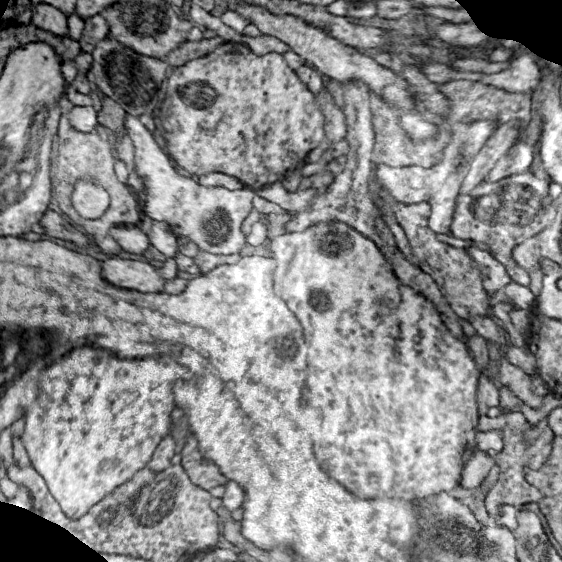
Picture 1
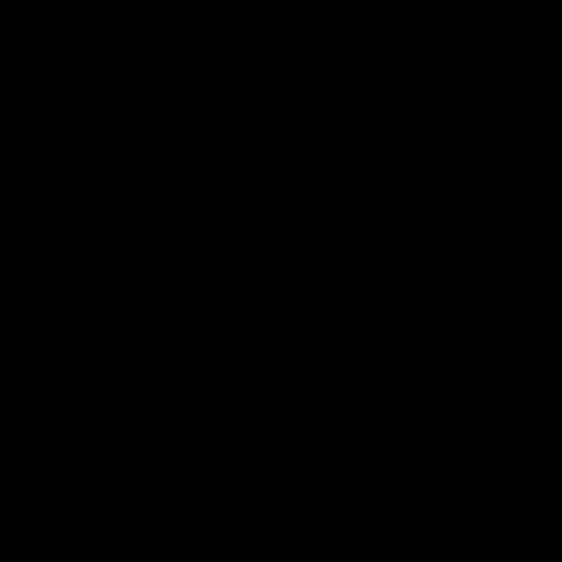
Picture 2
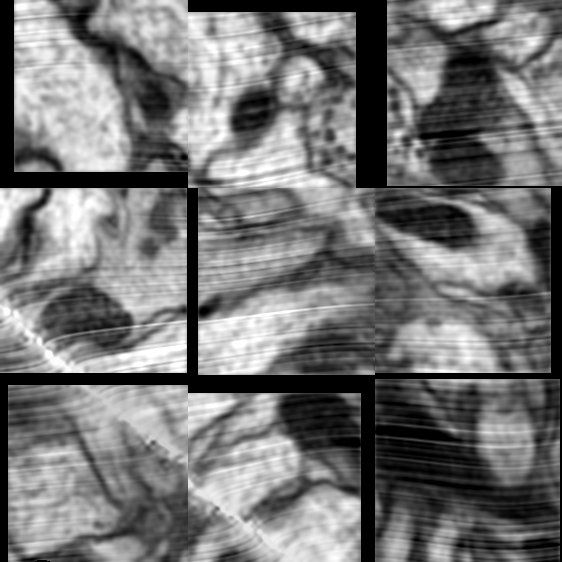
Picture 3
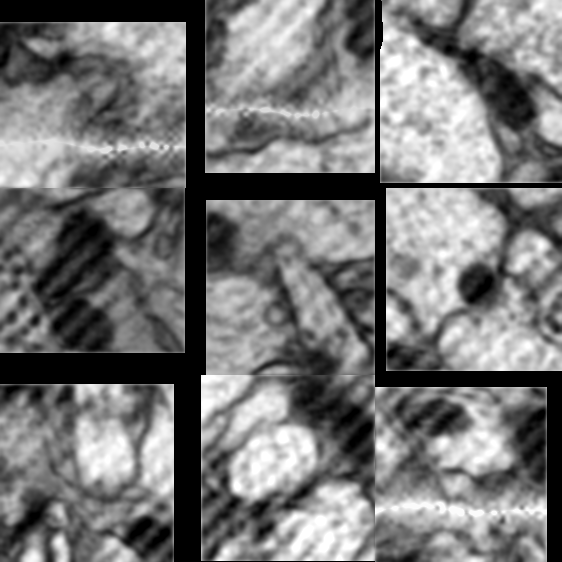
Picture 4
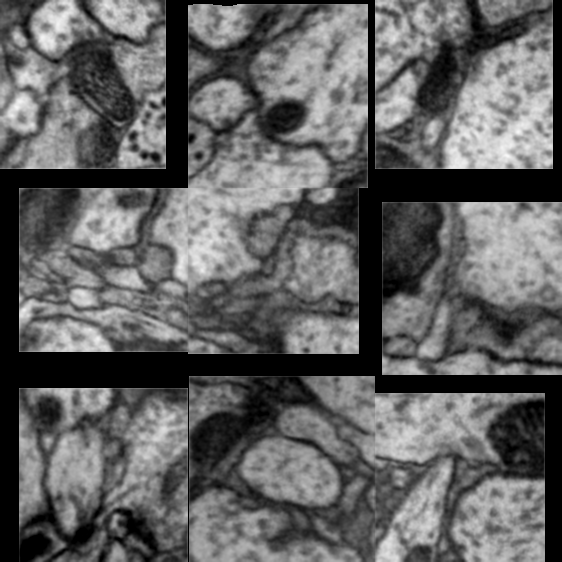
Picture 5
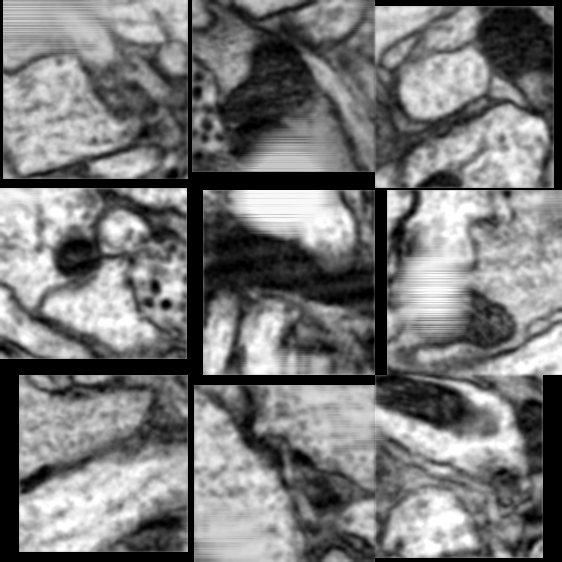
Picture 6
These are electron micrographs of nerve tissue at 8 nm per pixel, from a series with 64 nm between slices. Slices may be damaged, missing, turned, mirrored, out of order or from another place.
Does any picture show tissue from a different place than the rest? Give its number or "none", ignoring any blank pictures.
1

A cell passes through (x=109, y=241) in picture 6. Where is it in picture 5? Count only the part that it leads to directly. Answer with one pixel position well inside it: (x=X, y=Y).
(x=220, y=102)

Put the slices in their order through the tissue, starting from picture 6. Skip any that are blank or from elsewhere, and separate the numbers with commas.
6, 3, 4, 5

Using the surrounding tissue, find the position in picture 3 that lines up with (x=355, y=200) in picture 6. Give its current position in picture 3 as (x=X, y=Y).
(x=539, y=406)

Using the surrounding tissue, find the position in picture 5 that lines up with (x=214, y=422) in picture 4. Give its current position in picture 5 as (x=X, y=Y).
(x=349, y=431)

